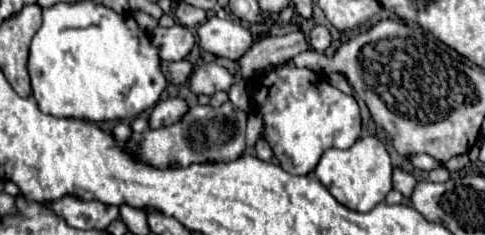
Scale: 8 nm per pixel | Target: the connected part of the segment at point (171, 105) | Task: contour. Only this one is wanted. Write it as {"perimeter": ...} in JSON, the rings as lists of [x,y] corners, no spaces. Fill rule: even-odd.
{"perimeter":[[[170,97],[160,101],[150,113],[150,129],[160,129],[178,123],[188,113],[188,103],[182,97]]]}

